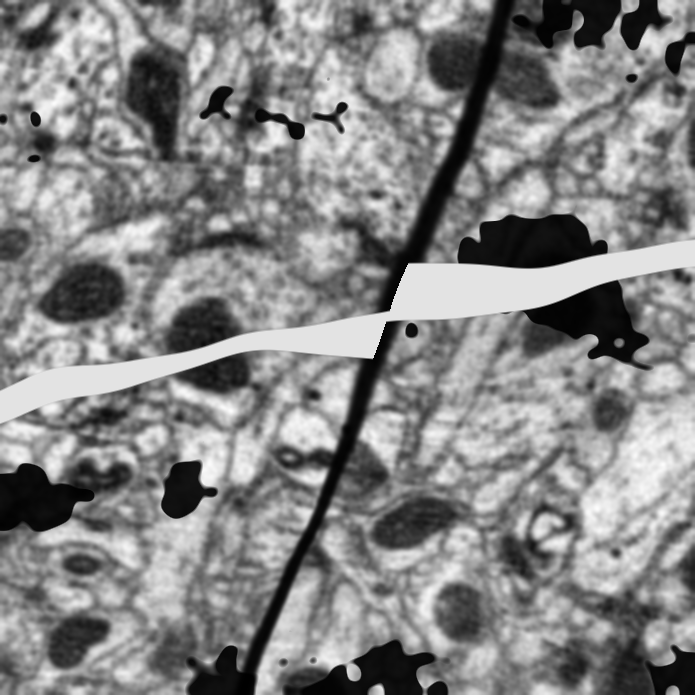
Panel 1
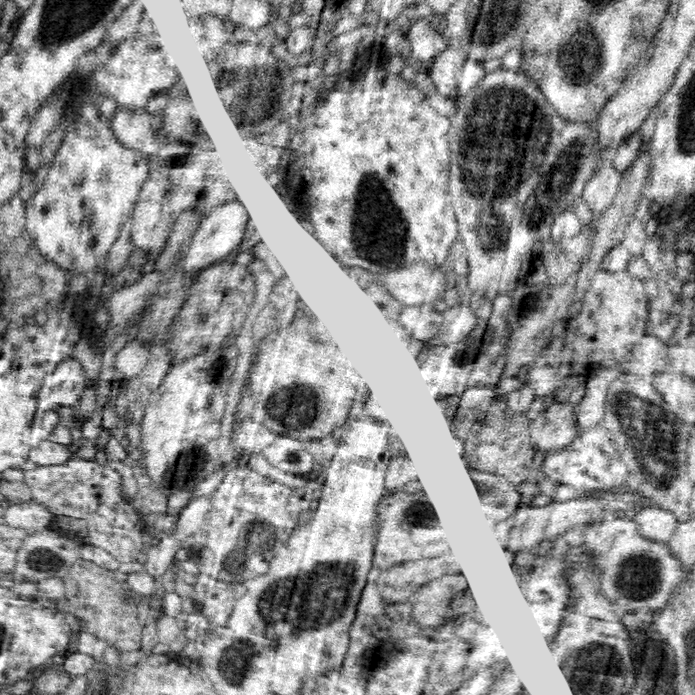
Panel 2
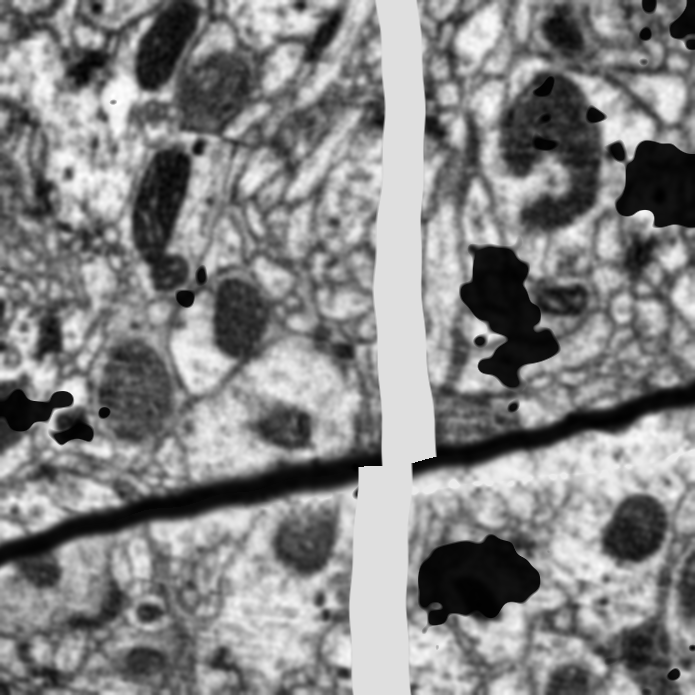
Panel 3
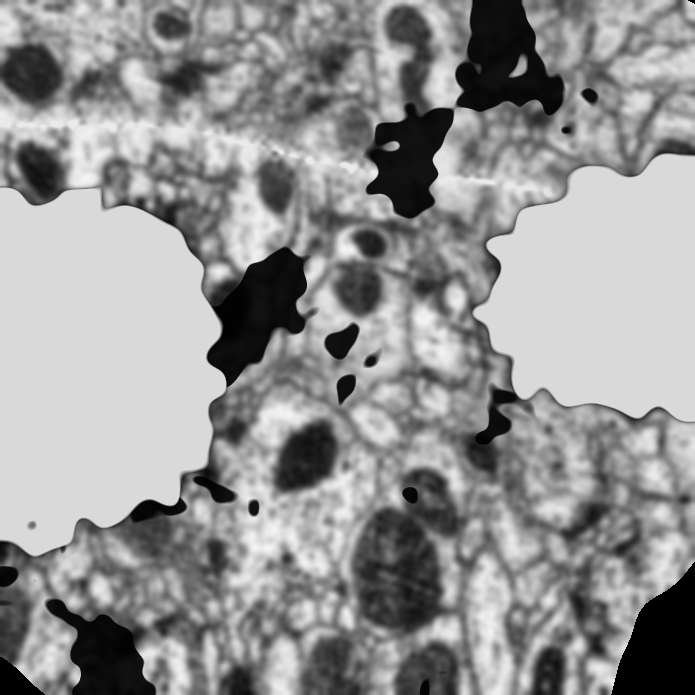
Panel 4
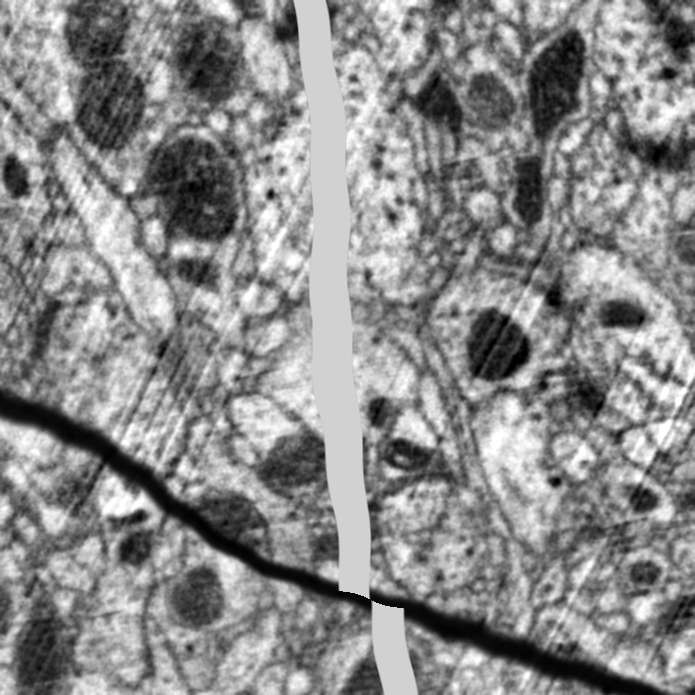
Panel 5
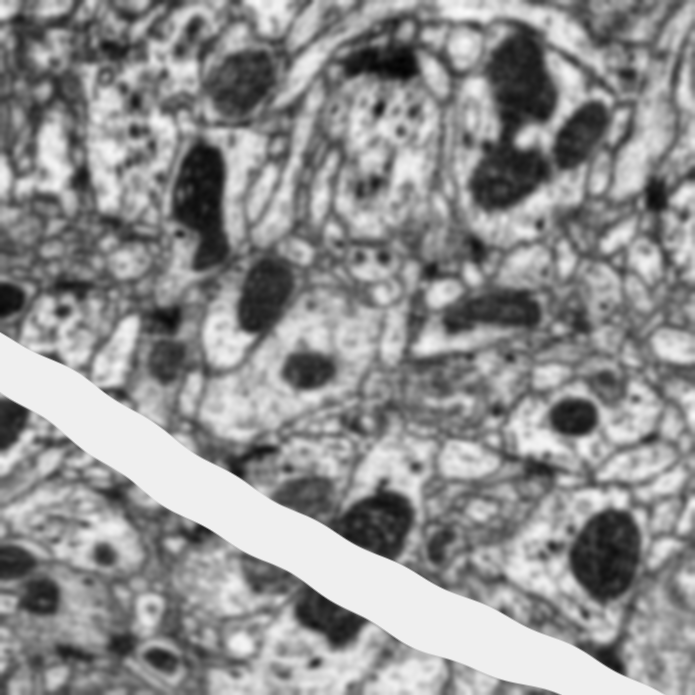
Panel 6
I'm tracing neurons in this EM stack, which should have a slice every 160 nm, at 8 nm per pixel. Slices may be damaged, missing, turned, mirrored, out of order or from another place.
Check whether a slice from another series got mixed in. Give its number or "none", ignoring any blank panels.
none

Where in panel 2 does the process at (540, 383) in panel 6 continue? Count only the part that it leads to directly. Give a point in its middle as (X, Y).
(553, 430)

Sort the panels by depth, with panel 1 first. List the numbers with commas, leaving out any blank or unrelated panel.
1, 5, 4, 2, 6, 3

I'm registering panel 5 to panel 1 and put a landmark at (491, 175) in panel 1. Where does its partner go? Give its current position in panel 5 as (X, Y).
(144, 223)

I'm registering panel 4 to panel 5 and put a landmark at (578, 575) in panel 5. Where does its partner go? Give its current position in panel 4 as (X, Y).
(234, 57)

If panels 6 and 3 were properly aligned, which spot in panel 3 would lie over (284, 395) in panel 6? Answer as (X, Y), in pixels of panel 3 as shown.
(274, 455)

